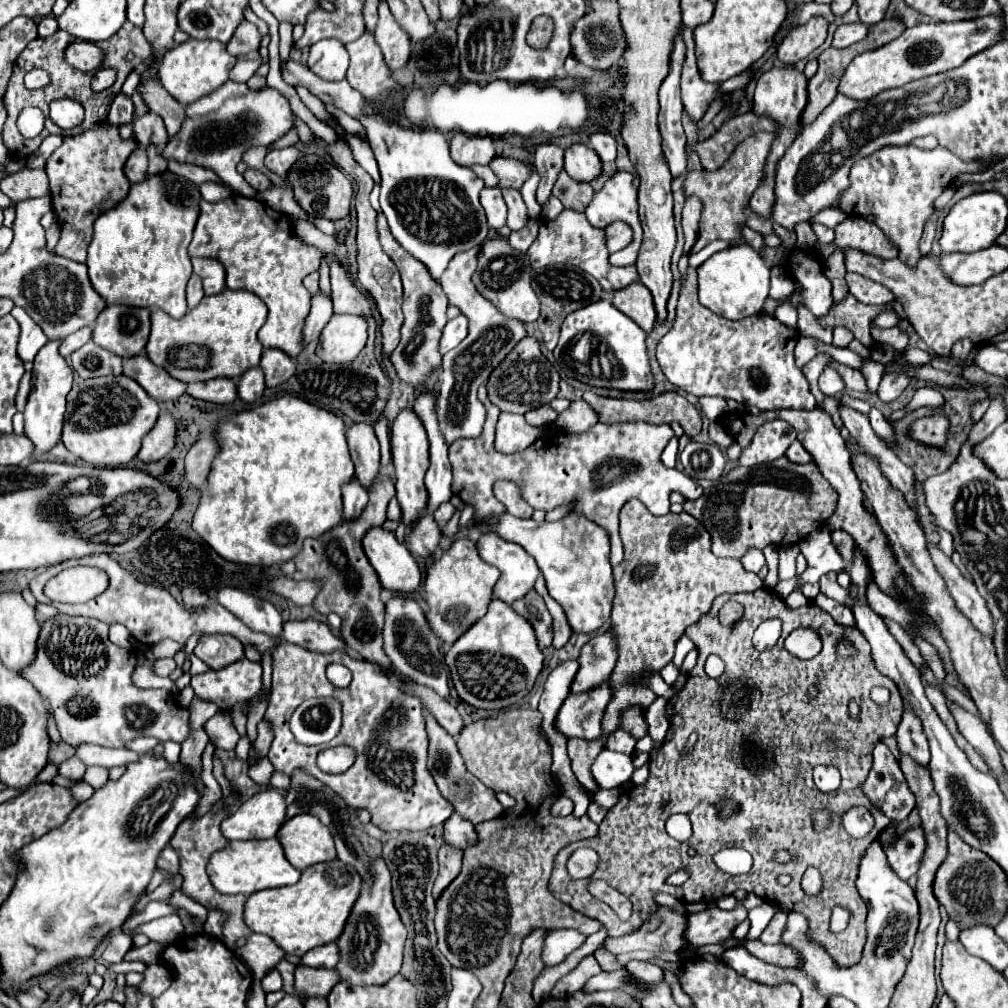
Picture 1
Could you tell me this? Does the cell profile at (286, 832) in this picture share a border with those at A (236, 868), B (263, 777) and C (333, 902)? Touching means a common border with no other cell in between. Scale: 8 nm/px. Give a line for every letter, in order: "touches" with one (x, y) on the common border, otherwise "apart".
A: touches (285, 855)
B: apart
C: touches (318, 862)

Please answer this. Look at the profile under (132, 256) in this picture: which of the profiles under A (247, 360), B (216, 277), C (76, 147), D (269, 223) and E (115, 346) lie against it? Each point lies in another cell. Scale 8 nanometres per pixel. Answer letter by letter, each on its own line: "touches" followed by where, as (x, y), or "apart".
A: touches (169, 314)
B: touches (191, 265)
C: touches (97, 218)
D: touches (193, 230)
E: touches (129, 305)

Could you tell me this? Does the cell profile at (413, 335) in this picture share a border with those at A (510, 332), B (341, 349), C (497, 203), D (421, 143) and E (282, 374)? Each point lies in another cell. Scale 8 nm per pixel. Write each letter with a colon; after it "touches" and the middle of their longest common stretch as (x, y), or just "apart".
A: touches (443, 291)
B: apart
C: apart
D: touches (407, 251)
E: apart

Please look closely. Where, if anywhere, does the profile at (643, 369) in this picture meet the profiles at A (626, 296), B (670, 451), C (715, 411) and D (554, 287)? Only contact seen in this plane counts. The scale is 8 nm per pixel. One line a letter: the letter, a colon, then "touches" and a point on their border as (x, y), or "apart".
A: touches (628, 316)
B: apart
C: apart
D: touches (572, 312)

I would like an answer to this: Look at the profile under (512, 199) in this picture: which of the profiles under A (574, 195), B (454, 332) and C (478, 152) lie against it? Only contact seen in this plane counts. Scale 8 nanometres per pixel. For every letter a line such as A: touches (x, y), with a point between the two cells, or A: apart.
A: apart
B: apart
C: apart

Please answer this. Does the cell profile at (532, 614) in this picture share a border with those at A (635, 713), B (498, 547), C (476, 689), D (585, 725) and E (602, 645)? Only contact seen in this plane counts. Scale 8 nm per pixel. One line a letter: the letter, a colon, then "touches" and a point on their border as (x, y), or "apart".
A: apart
B: touches (522, 596)
C: touches (528, 623)
D: apart
E: apart

